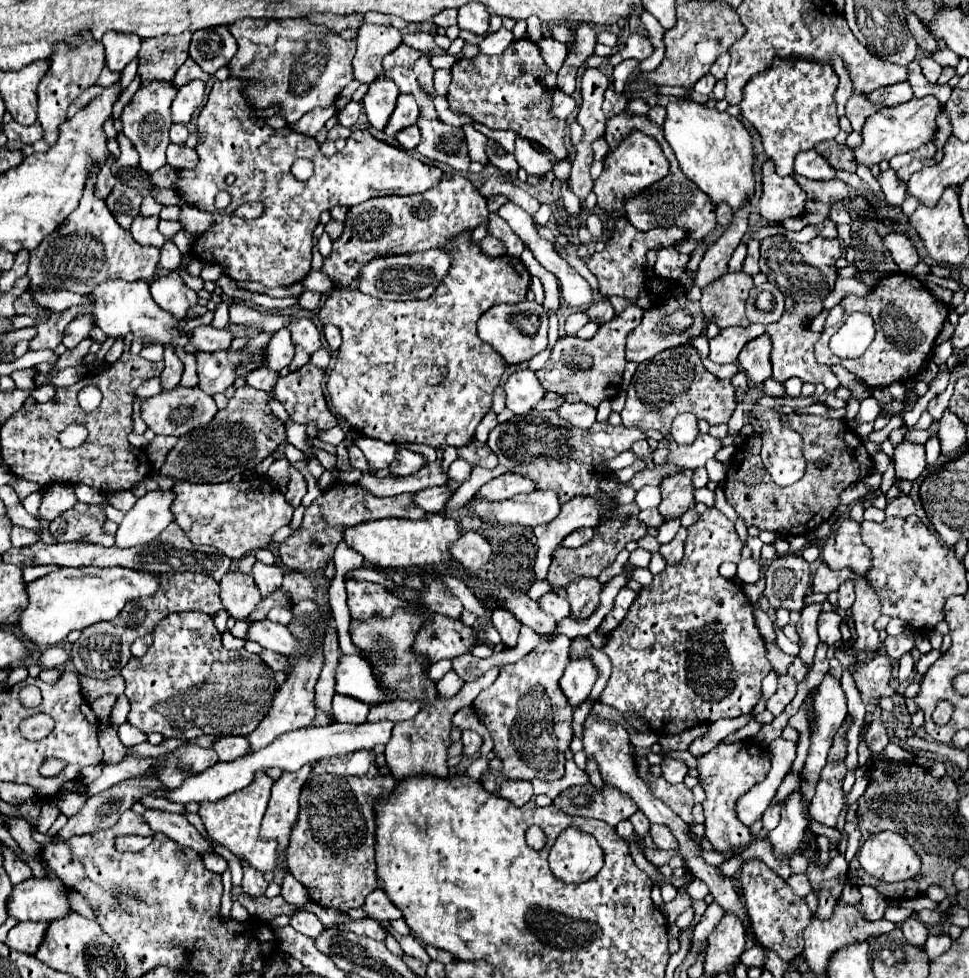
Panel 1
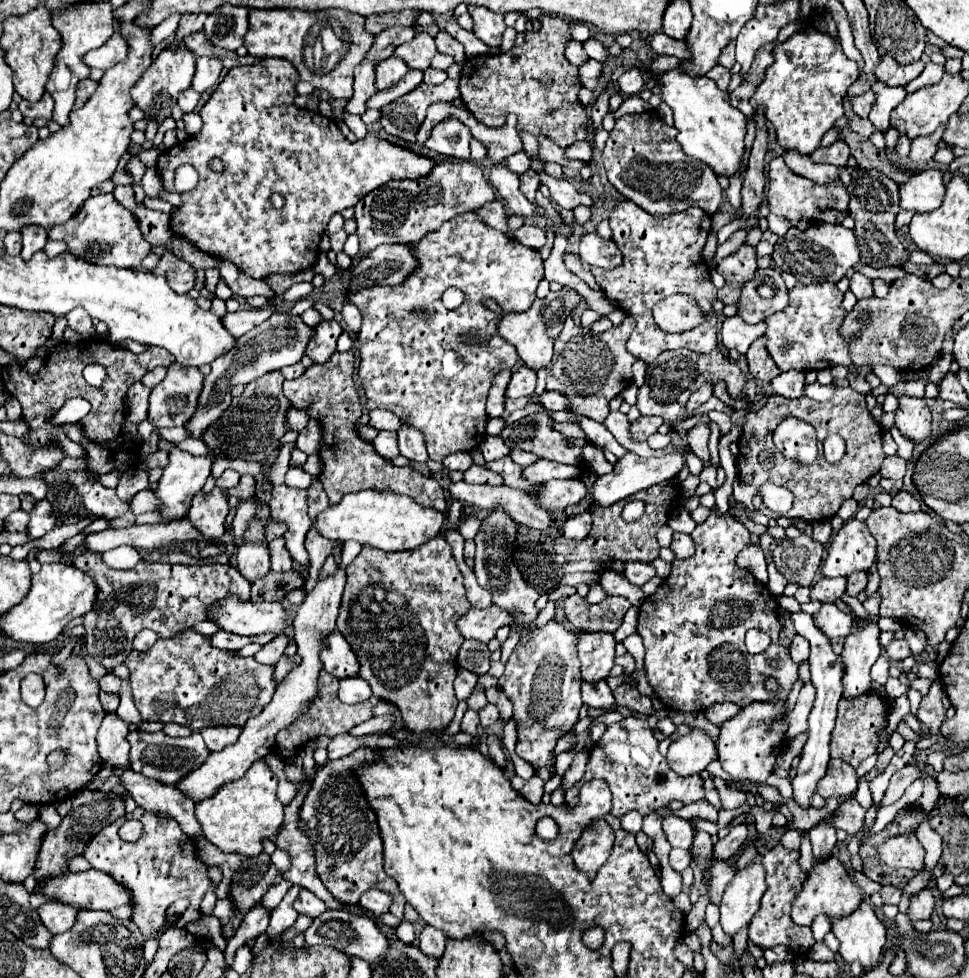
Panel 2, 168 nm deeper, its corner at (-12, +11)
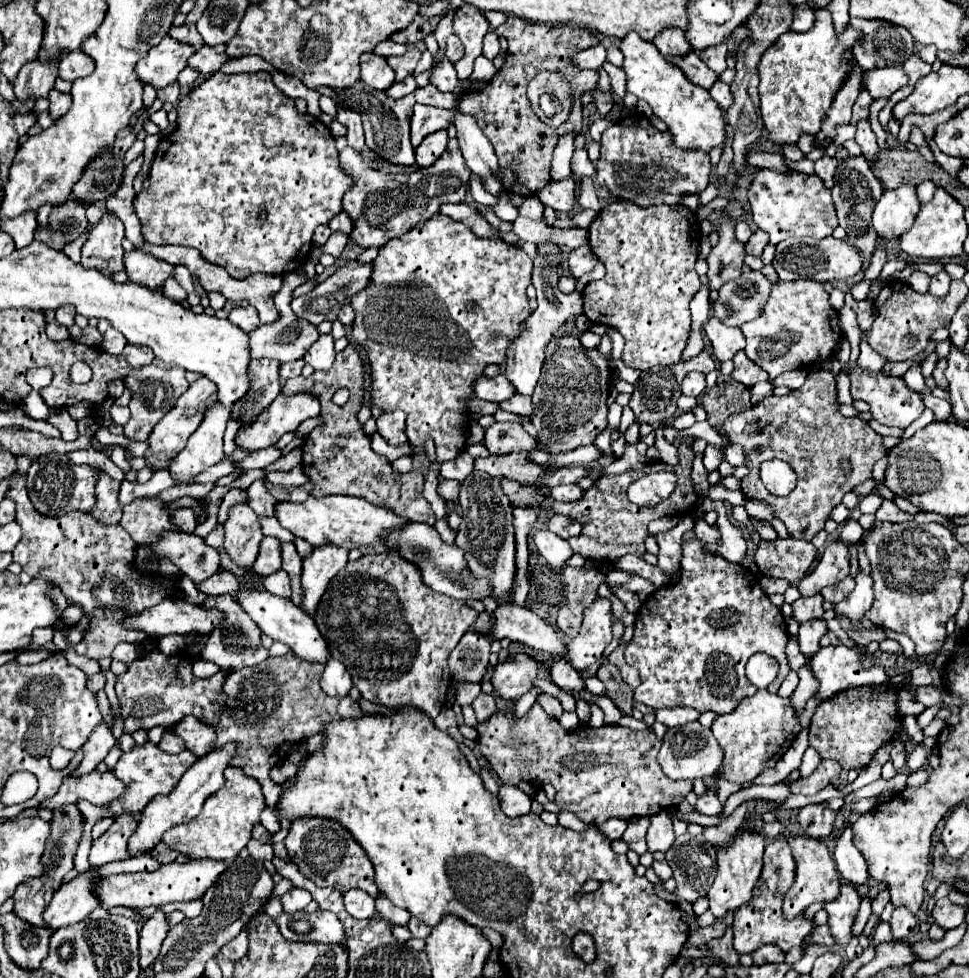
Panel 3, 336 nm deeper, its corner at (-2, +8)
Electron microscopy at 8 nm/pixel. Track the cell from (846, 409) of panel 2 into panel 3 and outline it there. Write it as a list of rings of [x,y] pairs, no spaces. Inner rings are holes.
[[[824,369],[808,373],[806,383],[786,397],[772,395],[750,407],[750,411],[730,415],[722,427],[730,443],[744,449],[744,465],[750,469],[742,479],[742,493],[746,499],[756,499],[774,507],[776,519],[786,525],[790,537],[806,541],[824,529],[830,511],[842,501],[844,493],[852,491],[858,483],[872,479],[874,463],[886,453],[882,435],[878,435],[864,419],[848,419],[840,413],[836,379]],[[766,459],[782,459],[792,465],[798,483],[790,495],[776,497],[764,489],[760,463]],[[844,459],[850,463],[848,473],[842,469]]]

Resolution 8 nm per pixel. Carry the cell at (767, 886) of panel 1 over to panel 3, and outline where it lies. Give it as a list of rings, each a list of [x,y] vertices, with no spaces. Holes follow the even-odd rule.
[[[784,839],[770,841],[764,851],[764,869],[754,887],[754,897],[746,905],[738,907],[738,911],[734,911],[734,925],[732,925],[734,949],[740,955],[752,953],[766,943],[772,943],[780,947],[784,953],[788,953],[792,947],[800,947],[804,937],[810,933],[812,925],[802,917],[796,917],[794,921],[786,921],[782,917],[782,899],[794,881],[794,869],[796,869],[796,863],[794,863],[790,845]]]

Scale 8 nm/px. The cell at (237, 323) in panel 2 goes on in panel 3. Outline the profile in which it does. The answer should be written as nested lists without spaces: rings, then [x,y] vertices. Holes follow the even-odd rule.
[[[250,305],[250,307],[234,307],[230,313],[230,323],[234,323],[236,327],[240,327],[242,331],[250,333],[252,329],[256,329],[260,325],[260,319],[258,319],[258,311]]]

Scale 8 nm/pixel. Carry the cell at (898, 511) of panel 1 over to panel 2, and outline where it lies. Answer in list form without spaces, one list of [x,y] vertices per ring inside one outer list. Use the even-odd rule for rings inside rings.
[[[900,490],[900,492],[896,492],[892,496],[892,508],[896,508],[898,512],[918,512],[920,510],[920,502],[912,494]]]

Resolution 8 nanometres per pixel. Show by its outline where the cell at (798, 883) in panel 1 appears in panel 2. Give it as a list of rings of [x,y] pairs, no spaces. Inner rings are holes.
[[[818,822],[814,828],[808,830],[812,840],[812,850],[816,858],[828,858],[836,846],[836,828],[828,822]]]

